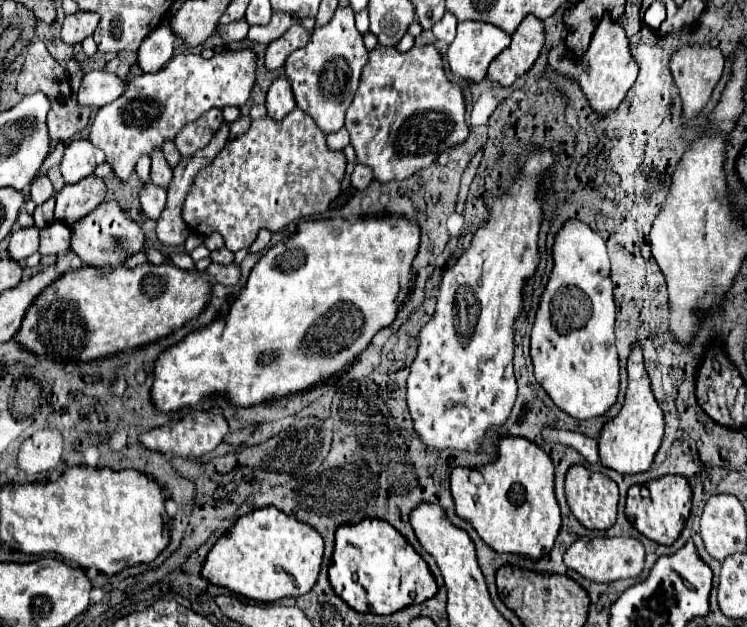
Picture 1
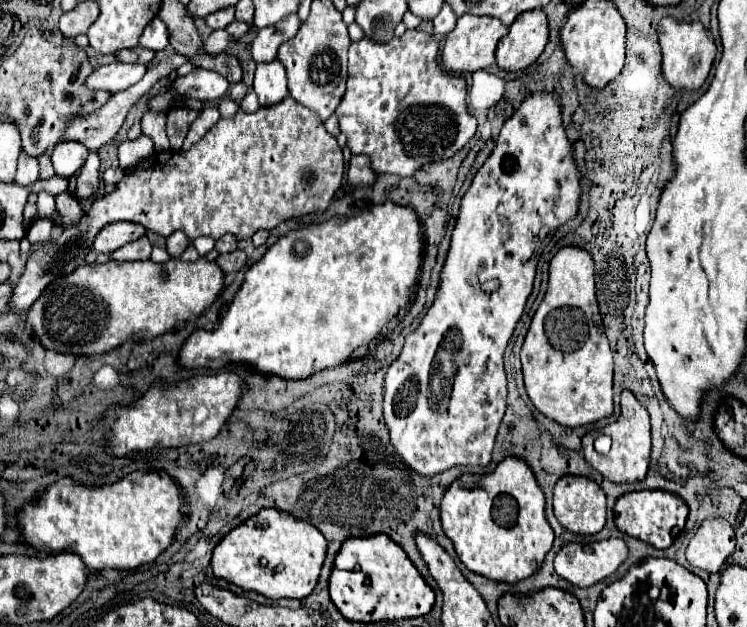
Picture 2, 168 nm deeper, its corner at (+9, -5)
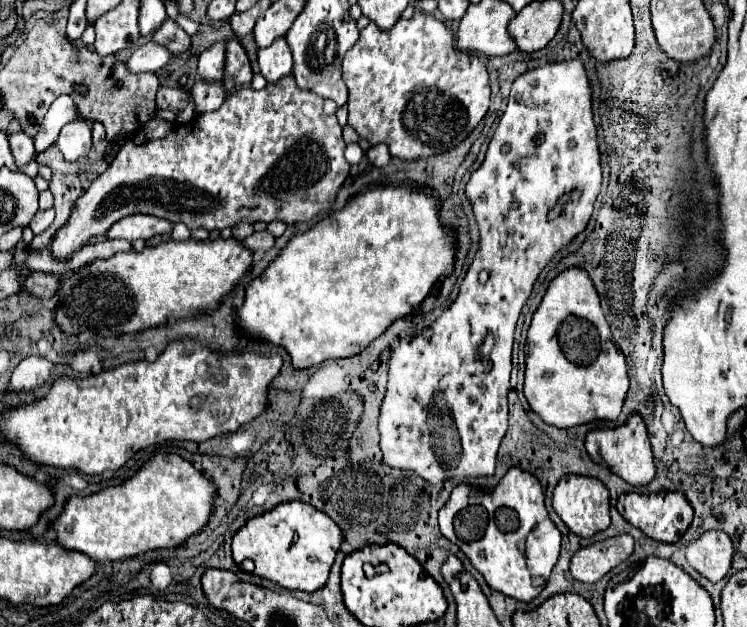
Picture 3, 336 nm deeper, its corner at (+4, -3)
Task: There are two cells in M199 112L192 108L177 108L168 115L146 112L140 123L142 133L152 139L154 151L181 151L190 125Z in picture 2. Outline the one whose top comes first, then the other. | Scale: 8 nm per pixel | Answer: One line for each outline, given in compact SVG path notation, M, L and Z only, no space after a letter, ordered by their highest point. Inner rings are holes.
M188 107L177 108L166 115L166 132L172 150L181 151L190 125L195 122L198 116L199 112Z
M146 112L140 123L141 134L152 139L154 151L171 150L166 132L166 115Z

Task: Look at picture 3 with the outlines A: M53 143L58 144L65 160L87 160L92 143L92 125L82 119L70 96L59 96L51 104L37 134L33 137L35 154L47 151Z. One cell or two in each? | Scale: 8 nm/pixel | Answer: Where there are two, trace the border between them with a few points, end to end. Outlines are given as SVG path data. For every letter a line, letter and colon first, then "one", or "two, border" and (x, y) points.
A: two, border (81, 119), (74, 119), (66, 123), (58, 131), (56, 142)

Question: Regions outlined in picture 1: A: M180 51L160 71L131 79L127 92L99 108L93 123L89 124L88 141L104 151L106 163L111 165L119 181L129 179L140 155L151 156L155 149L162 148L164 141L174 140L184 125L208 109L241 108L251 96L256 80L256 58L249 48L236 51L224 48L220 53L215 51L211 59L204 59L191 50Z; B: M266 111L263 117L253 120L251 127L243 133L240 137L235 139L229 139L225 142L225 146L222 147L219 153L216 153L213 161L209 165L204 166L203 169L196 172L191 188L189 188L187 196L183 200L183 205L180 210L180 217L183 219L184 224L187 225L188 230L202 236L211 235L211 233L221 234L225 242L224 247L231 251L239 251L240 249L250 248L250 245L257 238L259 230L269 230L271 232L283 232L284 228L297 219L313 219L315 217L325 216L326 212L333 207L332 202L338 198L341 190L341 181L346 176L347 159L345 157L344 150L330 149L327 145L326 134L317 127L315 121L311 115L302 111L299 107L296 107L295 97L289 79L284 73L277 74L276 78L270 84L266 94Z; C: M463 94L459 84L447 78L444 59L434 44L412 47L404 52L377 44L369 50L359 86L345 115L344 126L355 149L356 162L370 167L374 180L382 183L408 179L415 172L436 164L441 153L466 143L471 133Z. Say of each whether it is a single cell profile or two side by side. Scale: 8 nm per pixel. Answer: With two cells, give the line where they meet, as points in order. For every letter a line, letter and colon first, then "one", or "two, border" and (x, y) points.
A: one
B: two, border (295, 105), (280, 120), (267, 114)
C: one

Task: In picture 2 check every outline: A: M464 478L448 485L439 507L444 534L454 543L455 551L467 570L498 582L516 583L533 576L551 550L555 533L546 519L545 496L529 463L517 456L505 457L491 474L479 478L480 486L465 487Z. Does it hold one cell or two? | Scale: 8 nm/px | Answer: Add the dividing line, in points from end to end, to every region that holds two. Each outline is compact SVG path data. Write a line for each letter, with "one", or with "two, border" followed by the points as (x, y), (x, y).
A: one

